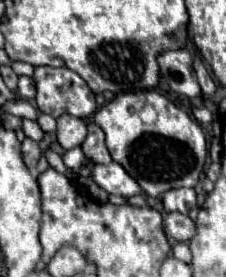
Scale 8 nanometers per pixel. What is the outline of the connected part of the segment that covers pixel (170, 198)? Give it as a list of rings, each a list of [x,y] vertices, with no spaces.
[[[170,189],[164,193],[162,197],[164,201],[164,211],[166,213],[172,213],[172,211],[178,211],[178,213],[188,213],[192,207],[196,207],[196,191],[194,189]]]

